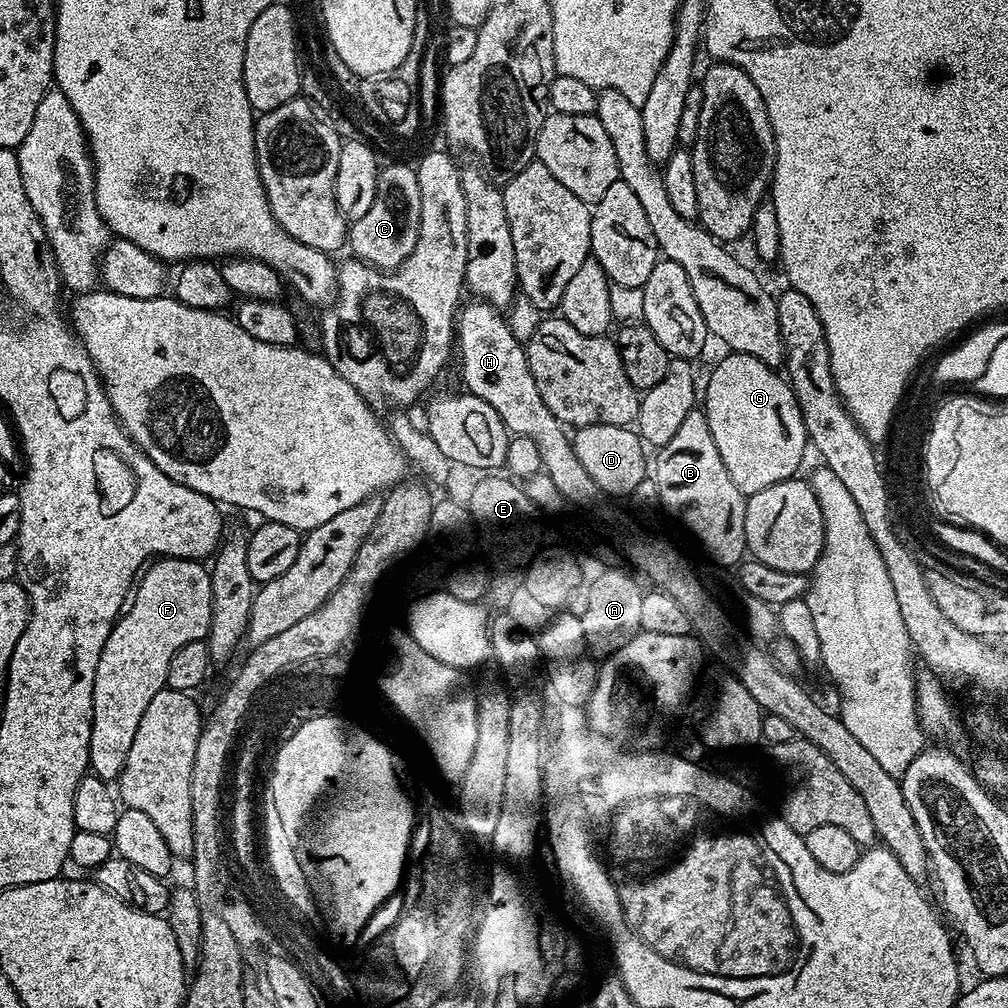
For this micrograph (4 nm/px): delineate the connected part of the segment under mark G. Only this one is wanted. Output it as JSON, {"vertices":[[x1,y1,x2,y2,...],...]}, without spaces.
{"vertices":[[729,351,724,355,728,356,708,376,702,407,726,470,745,494,793,479,810,441,792,385,777,369,750,354]]}

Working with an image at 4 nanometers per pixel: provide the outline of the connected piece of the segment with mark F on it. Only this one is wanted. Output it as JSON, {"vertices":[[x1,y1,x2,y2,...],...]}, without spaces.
{"vertices":[[166,556,153,559,143,569,131,593,126,611,112,625,112,633,106,638,102,658,98,658,98,670,94,674,92,725,88,751,91,775,109,782,119,777,126,762,126,754,130,754,134,734,138,734,138,722,142,722,142,714,146,714,146,706,150,706,154,694,158,694,168,683,170,658,174,658,174,654,182,650,186,642,207,641,210,622,211,574,201,561,180,560,177,556]]}

